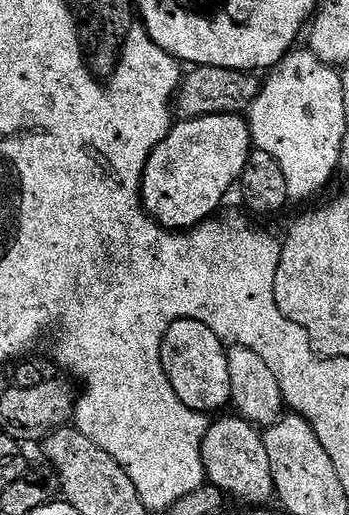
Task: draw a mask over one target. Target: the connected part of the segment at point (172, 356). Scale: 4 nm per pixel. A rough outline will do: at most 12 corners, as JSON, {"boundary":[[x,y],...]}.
{"boundary":[[197,320],[165,332],[161,364],[191,410],[231,400],[228,347]]}

